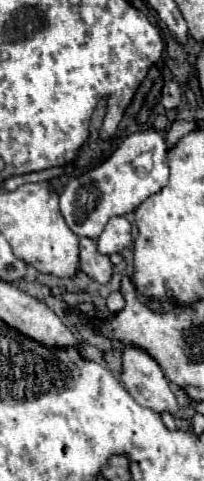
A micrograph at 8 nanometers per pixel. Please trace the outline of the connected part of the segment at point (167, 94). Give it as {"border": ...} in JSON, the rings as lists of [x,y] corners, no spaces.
{"border":[[[168,81],[162,89],[162,99],[160,103],[166,107],[166,109],[174,109],[180,105],[180,97],[182,97],[182,91],[178,87],[176,81]]]}

